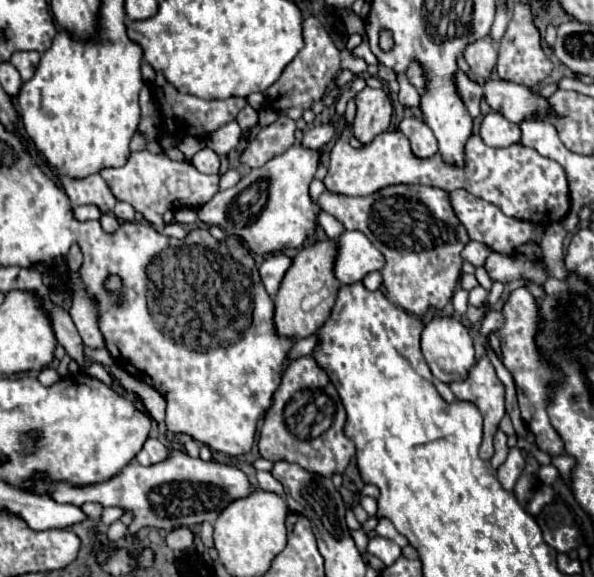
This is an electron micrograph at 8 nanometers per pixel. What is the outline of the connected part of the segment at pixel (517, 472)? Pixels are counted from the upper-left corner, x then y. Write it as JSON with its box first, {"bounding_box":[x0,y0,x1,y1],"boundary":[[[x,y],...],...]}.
{"bounding_box":[497,447,525,491],"boundary":[[[517,447],[509,449],[507,461],[497,469],[497,479],[499,479],[501,487],[503,487],[505,491],[513,491],[513,487],[515,487],[517,479],[521,477],[523,469],[525,469],[525,461],[523,461],[523,457],[521,457],[521,451],[519,451]]]}

